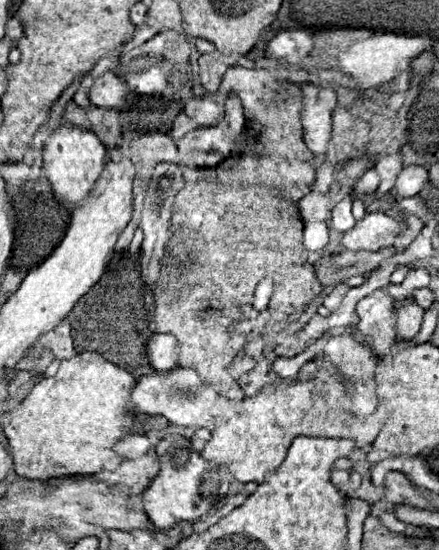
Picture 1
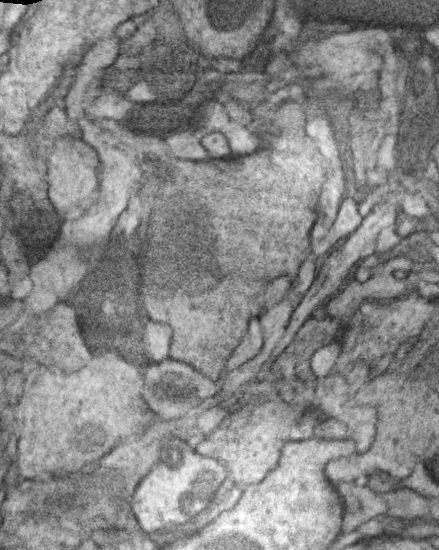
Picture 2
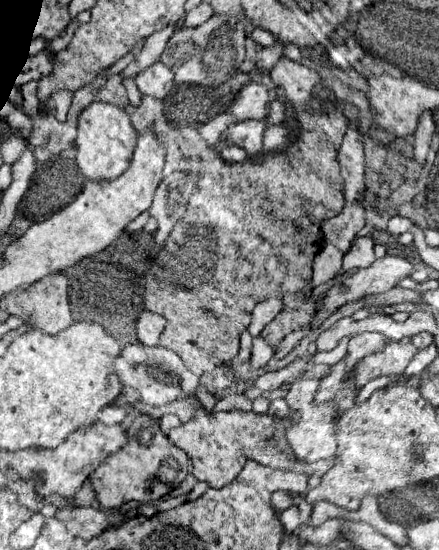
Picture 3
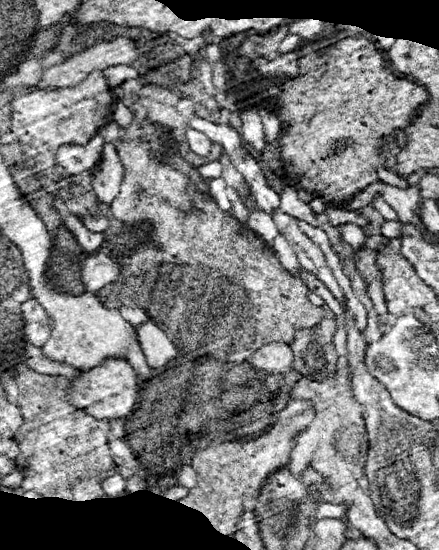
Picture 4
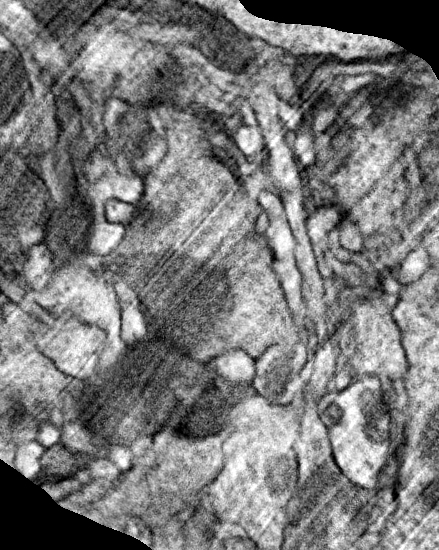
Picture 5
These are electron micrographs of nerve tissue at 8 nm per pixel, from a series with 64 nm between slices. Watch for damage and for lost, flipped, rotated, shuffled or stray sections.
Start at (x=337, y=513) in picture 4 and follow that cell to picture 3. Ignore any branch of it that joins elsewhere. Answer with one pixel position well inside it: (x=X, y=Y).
(x=14, y=322)

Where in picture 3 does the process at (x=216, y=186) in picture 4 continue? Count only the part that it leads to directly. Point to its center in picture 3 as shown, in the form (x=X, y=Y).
(x=361, y=256)

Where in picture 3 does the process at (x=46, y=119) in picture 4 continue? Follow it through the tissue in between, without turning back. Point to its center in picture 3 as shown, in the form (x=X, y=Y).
(x=396, y=105)

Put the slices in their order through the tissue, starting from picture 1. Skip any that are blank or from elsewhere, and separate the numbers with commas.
1, 3, 2, 5, 4

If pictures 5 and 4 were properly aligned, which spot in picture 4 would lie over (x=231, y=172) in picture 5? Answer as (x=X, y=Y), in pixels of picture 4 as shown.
(x=192, y=177)

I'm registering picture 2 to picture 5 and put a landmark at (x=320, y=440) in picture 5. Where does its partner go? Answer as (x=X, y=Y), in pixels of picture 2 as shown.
(x=144, y=460)

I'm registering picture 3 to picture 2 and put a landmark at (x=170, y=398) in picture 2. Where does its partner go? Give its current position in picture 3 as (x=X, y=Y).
(x=150, y=378)

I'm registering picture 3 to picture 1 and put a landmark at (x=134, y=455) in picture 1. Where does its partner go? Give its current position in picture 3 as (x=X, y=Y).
(x=99, y=427)

